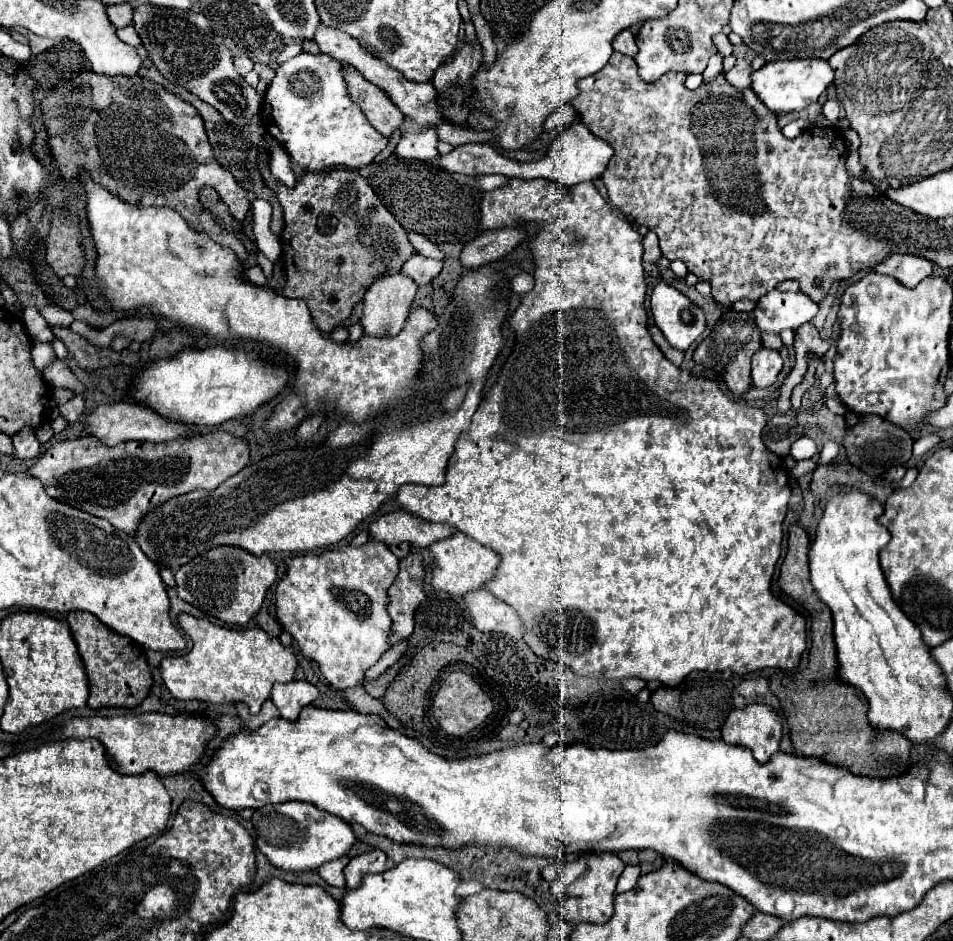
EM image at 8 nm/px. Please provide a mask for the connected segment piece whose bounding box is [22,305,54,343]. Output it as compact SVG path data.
M32 305L26 307L24 315L22 315L22 321L24 321L24 327L26 327L26 331L32 339L44 341L44 343L50 343L54 339L52 331L50 331L50 325L40 317L36 307L32 307Z

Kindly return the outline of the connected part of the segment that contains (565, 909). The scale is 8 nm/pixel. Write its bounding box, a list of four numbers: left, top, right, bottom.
[550,853,624,923]

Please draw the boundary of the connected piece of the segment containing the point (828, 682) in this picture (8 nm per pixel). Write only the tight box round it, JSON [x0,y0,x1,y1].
[772,525,912,777]

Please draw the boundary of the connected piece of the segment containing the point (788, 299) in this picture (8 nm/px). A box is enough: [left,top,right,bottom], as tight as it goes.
[754,291,818,333]

